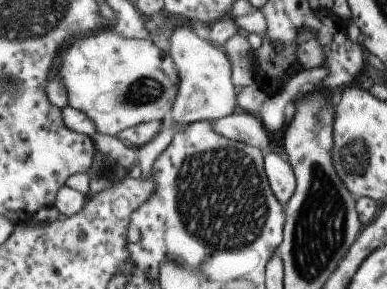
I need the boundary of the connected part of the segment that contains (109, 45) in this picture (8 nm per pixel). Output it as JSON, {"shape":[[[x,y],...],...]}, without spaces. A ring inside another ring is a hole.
{"shape":[[[109,26],[80,39],[73,39],[64,46],[53,73],[58,75],[60,85],[66,91],[68,106],[82,111],[94,123],[96,132],[112,136],[139,123],[167,120],[179,83],[175,65],[166,50],[161,50],[148,39],[120,37]]]}

